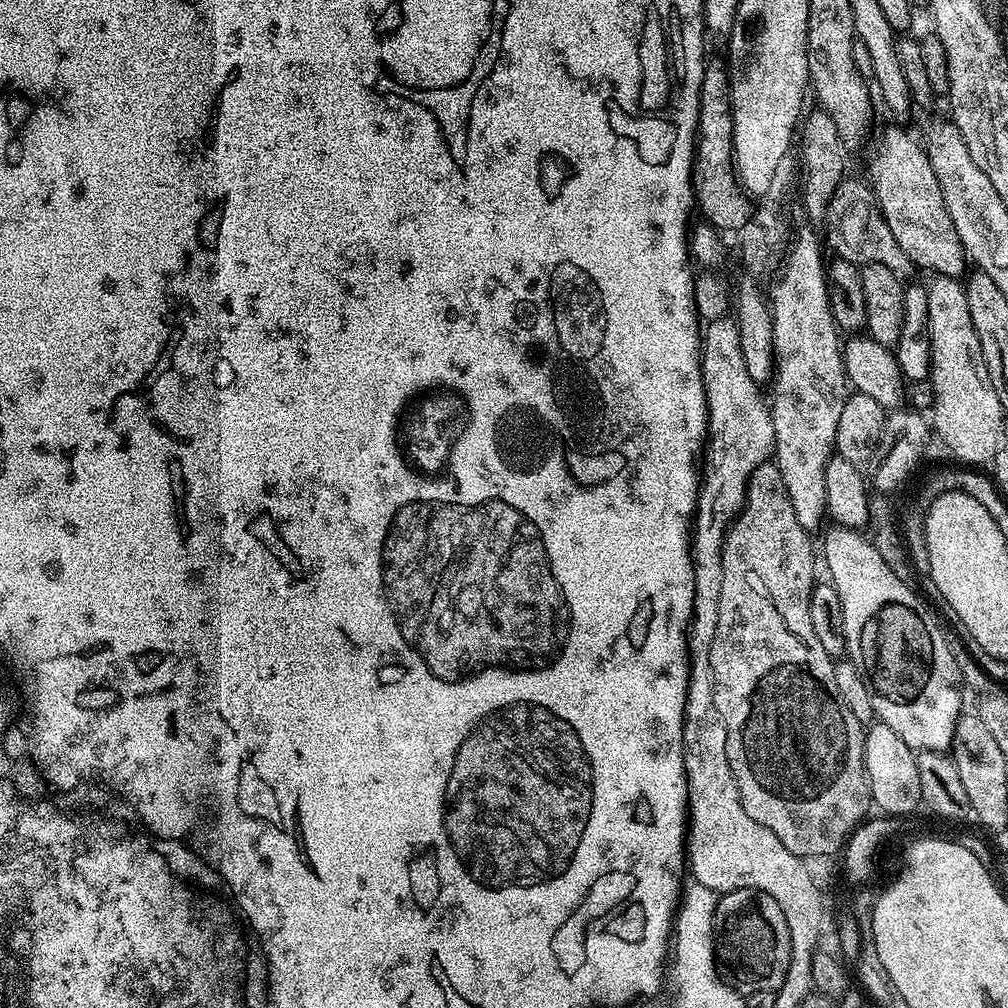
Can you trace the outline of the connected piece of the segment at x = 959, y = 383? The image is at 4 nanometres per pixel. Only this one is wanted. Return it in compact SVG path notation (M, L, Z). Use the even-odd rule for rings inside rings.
M936 276L933 281L927 285L928 333L932 339L930 424L935 435L936 432L940 435L941 442L960 459L957 461L968 466L984 466L994 458L998 434L1006 422L1006 410L998 402L996 384L990 382L990 370L986 370L986 358L982 358L982 342L978 342L978 334L970 318L970 306L966 306L964 284L955 276Z

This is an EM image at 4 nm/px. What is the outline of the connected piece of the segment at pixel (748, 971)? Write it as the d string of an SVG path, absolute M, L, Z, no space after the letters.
M739 888L733 892L723 893L716 901L716 909L712 919L712 947L716 950L716 966L720 977L743 997L754 994L754 990L775 992L777 988L782 986L782 982L786 982L786 970L790 970L790 926L786 926L786 917L782 914L782 906L778 906L778 902L774 902L774 898L770 898L770 894L762 894L753 888Z

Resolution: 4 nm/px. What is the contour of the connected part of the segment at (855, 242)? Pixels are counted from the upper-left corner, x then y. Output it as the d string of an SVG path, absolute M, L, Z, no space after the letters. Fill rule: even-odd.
M863 179L860 180L841 180L838 190L834 190L830 198L822 225L823 231L828 231L828 244L839 259L858 266L881 264L886 266L886 270L894 270L896 276L907 278L914 272L914 266L910 258L902 254L902 246L894 242L894 234L890 234L890 226L886 226L886 218L875 202L871 187Z

